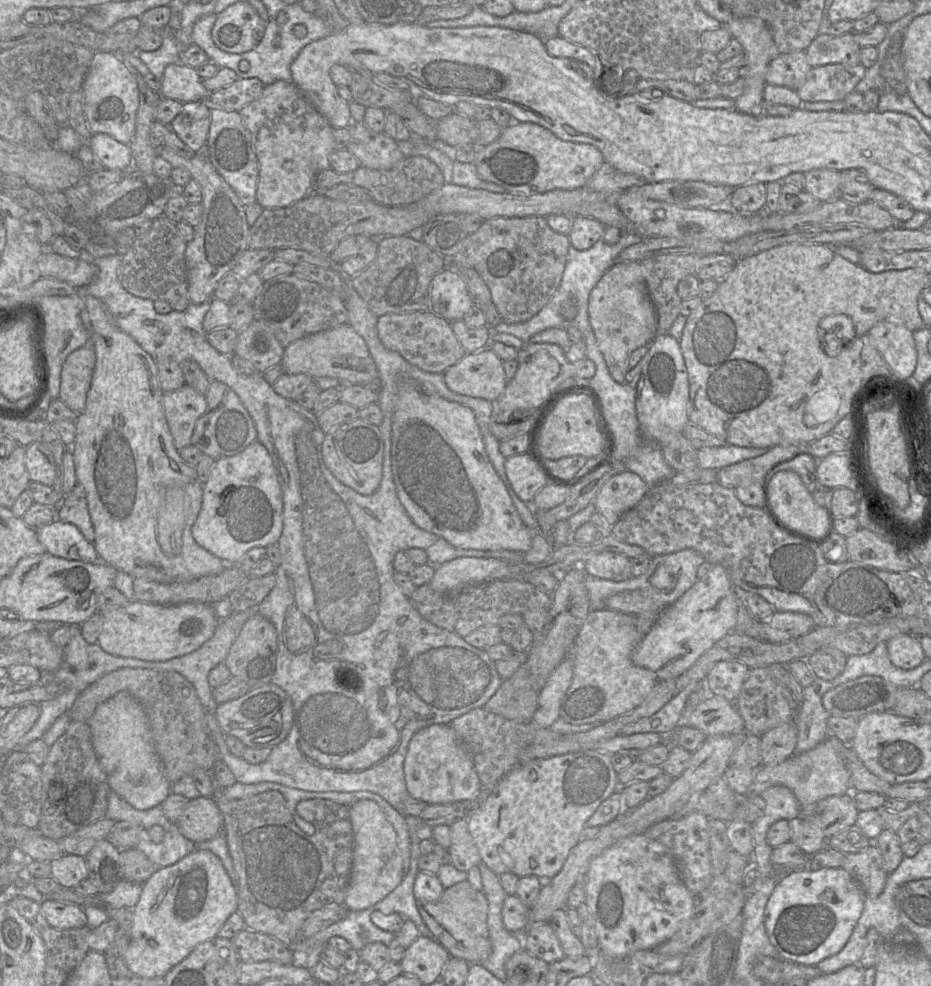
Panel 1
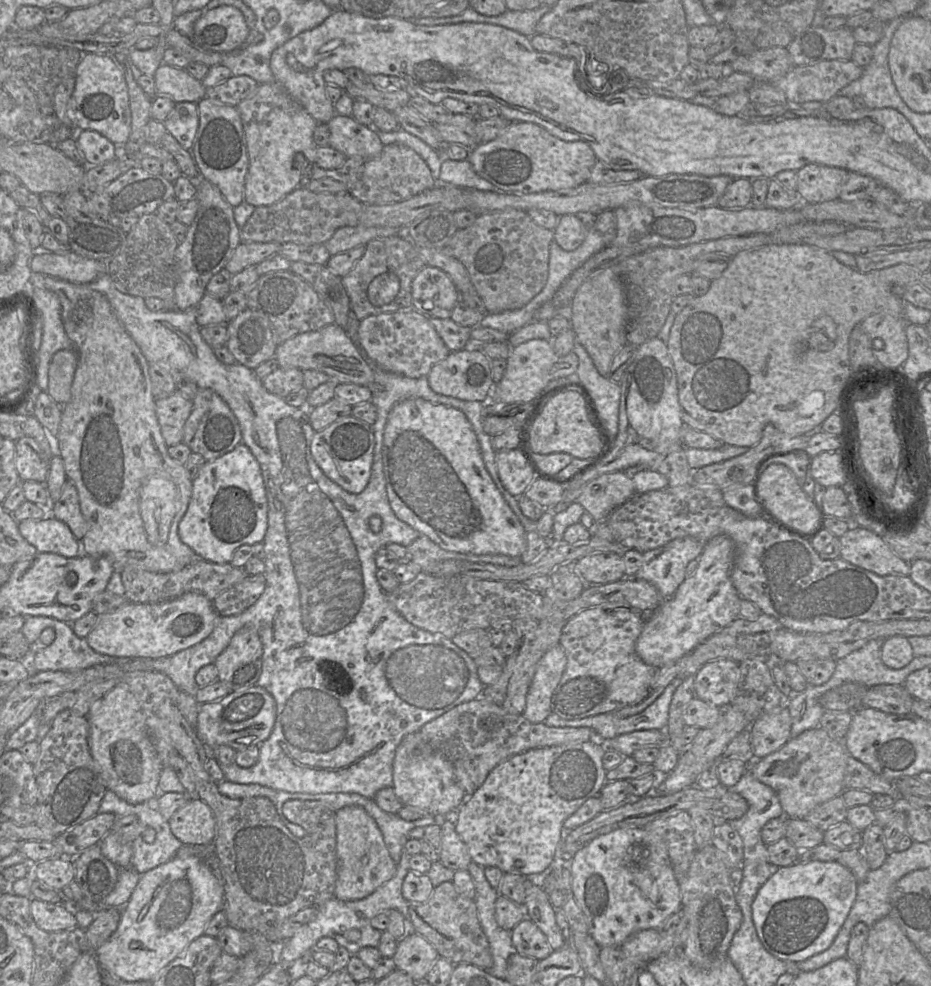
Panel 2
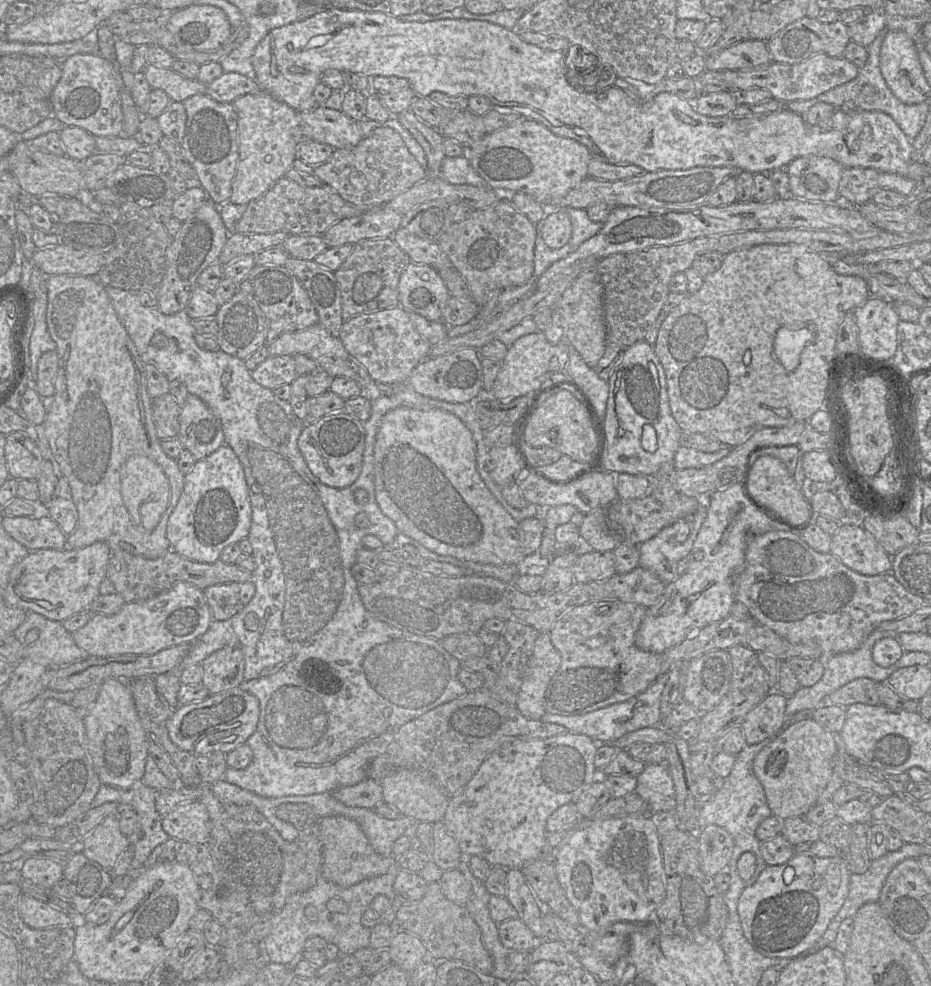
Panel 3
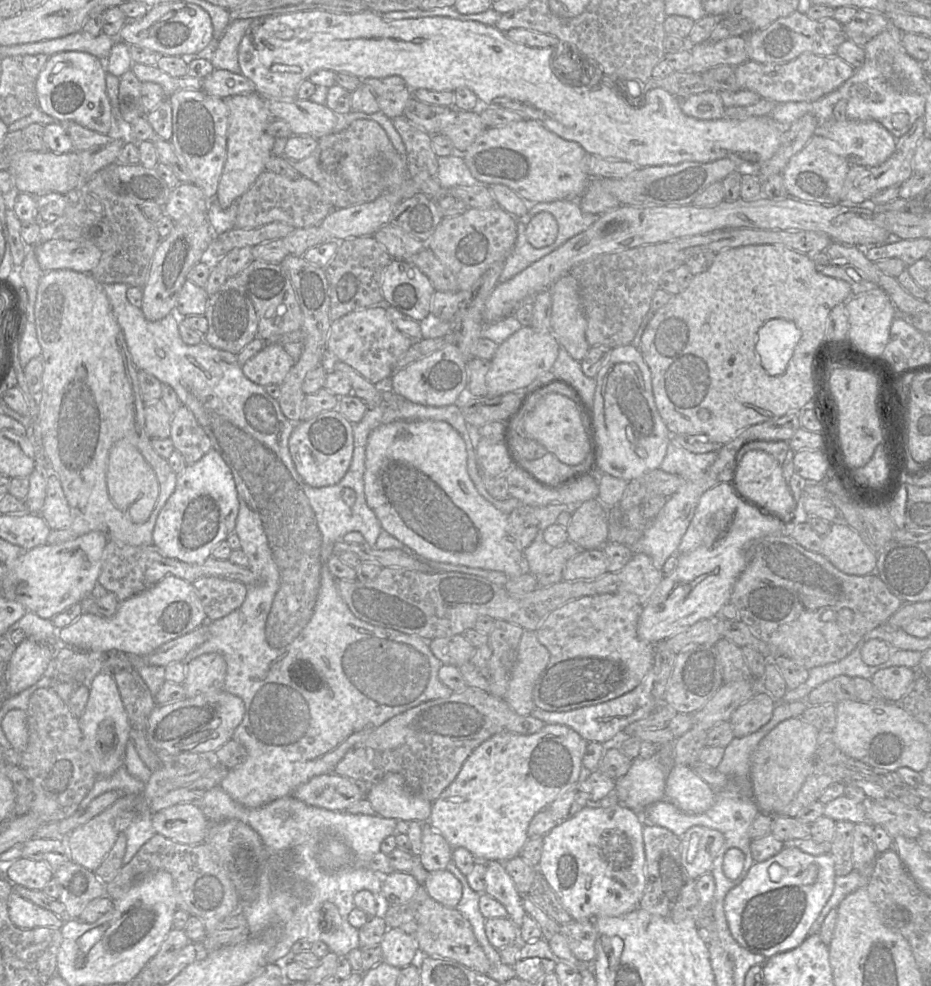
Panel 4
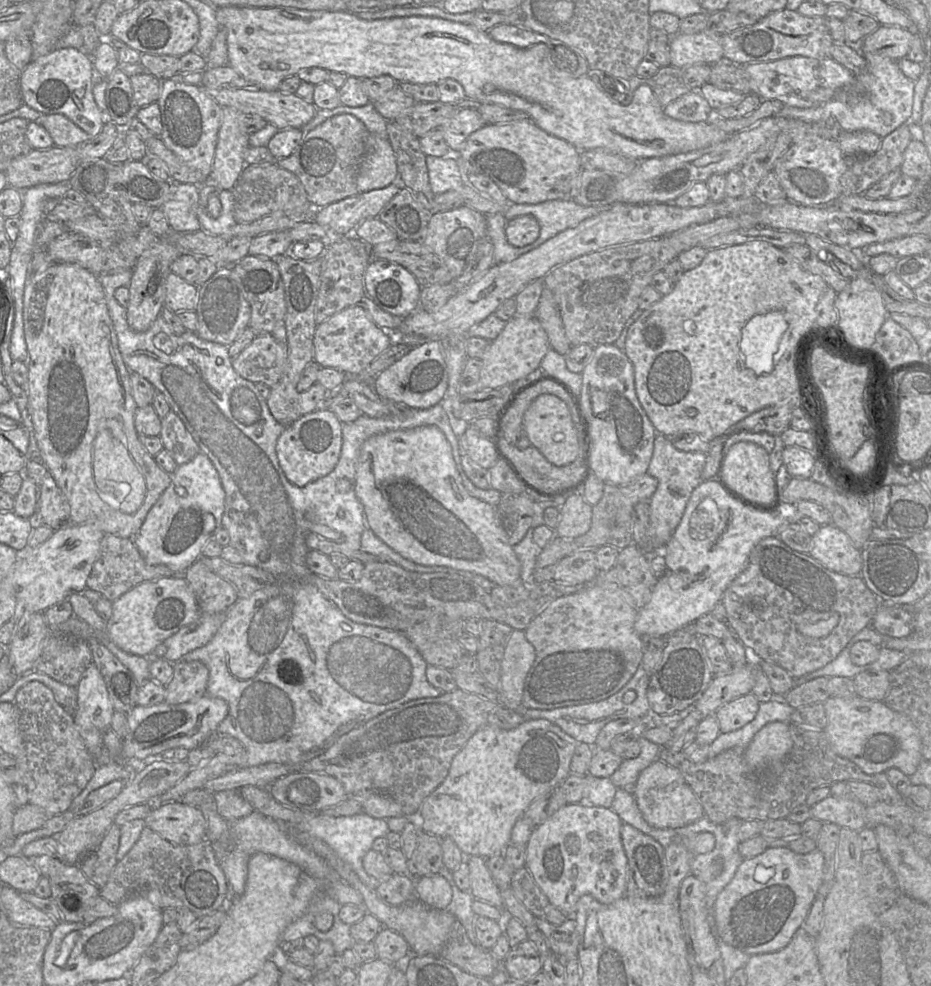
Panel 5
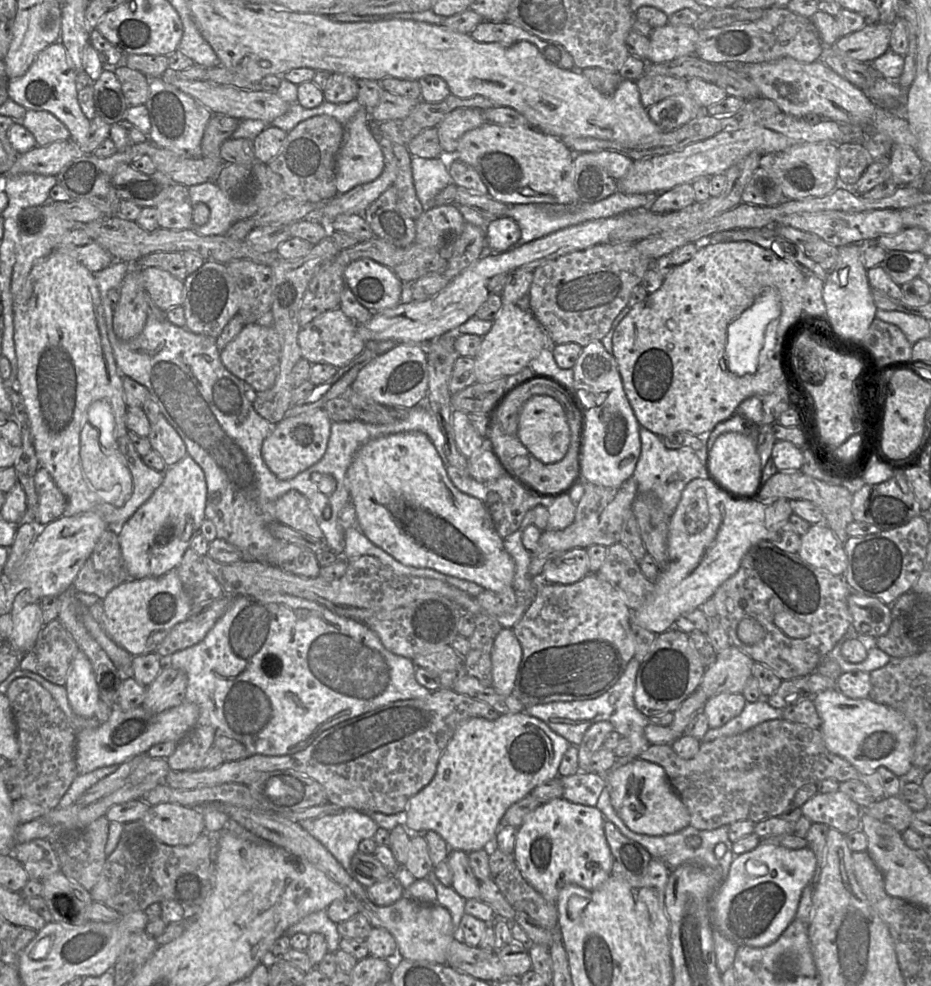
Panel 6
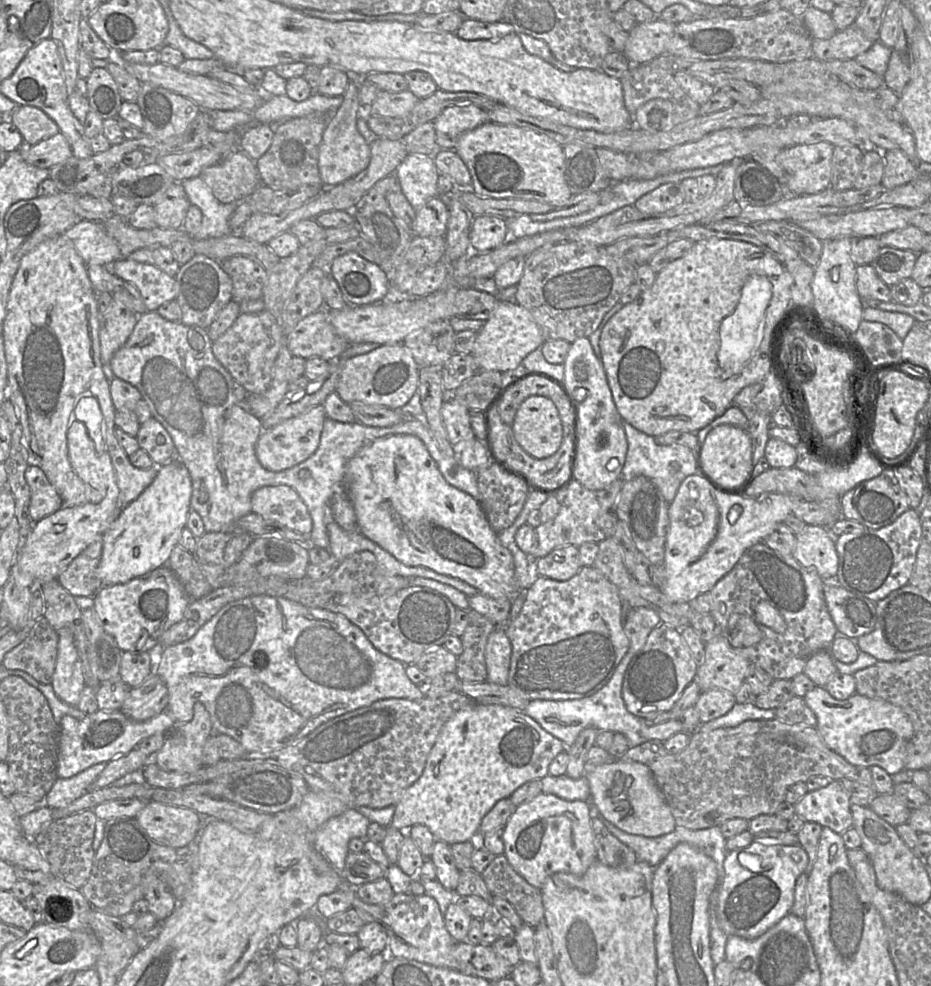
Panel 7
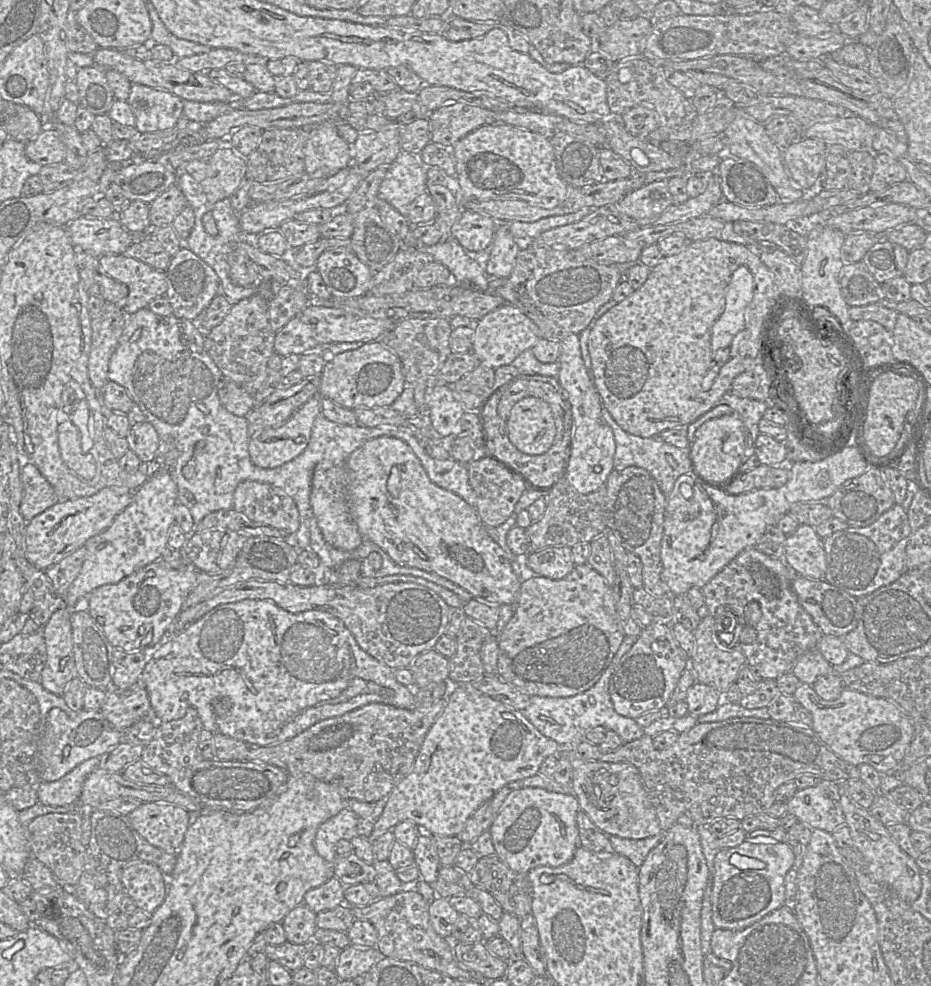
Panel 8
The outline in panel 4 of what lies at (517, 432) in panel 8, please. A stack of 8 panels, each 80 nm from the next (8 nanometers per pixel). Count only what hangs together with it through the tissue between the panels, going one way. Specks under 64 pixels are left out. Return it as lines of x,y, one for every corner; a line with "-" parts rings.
546,393
540,398
525,419
524,432
567,465
586,462
591,454
591,433
587,419
580,406
562,393

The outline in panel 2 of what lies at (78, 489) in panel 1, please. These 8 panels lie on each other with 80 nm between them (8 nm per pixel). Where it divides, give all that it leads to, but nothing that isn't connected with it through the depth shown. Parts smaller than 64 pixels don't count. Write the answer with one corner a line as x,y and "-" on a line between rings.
67,479
62,487
61,495
52,504
55,519
64,522
79,541
87,532
87,523
80,510
78,492
75,485

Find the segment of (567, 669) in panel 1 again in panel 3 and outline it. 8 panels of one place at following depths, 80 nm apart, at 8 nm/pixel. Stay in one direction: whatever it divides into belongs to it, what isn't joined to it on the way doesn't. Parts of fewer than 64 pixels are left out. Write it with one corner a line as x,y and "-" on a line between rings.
540,633
535,641
515,704
517,711
522,716
532,720
540,720
546,713
544,707
545,692
551,678
559,668
560,662
560,654
554,647
549,634

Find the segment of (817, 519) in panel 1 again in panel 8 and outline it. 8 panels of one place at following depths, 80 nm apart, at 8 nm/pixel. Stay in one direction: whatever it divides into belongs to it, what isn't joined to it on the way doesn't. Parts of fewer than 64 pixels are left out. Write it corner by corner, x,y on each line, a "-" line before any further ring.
723,415
703,423
696,430
689,450
694,471
702,478
718,483
732,483
743,474
740,467
747,459
744,455
745,429
739,415

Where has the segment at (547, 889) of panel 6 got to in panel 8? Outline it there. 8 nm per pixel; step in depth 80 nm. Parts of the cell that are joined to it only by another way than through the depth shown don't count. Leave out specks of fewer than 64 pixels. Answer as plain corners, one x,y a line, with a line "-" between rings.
537,787
513,789
489,829
497,856
523,875
539,866
567,864
581,846
576,823
579,810
578,799
573,793
557,793

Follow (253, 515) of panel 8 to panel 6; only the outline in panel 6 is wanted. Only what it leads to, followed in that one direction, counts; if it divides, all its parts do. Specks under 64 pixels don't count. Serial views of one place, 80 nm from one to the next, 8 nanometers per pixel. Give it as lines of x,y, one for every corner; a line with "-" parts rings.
295,490
286,492
273,502
273,508
274,520
279,523
317,539
324,538
307,500
299,492

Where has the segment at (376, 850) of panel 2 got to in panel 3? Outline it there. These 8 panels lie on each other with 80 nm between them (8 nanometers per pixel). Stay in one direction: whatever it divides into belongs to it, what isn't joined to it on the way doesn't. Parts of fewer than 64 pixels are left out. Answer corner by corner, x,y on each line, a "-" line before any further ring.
347,817
322,818
319,835
322,845
321,876
338,886
346,888
370,877
384,875
395,864
395,858
377,853
358,823

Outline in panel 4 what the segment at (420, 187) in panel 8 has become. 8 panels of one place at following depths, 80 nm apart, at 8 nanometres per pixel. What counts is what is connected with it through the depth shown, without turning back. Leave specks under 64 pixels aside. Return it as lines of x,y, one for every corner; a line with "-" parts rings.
461,155
438,157
438,180
443,190
482,184
473,177

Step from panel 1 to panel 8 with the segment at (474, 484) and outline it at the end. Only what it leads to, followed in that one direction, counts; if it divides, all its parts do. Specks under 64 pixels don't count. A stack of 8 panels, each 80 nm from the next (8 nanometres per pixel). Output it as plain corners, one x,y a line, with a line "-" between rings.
393,437
369,440
347,458
346,469
350,510
364,539
377,544
396,563
445,577
469,591
473,598
489,604
516,606
522,581
503,549
486,531
476,508
435,484
406,442

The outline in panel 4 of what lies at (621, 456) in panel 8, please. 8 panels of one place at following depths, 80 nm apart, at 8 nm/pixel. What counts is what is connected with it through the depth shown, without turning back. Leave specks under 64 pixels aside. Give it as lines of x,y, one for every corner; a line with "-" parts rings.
675,441
669,443
667,453
659,469
683,478
684,484
671,496
656,517
651,521
643,535
631,546
633,553
645,553
652,560
655,568
661,570
669,557
675,555
698,505
701,495
717,485
716,479
709,478
707,469
717,458
717,452
692,453

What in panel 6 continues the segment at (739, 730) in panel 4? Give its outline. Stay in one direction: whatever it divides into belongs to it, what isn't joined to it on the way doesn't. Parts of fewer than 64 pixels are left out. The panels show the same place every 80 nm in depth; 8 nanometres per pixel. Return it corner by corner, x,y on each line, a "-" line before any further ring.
723,692
709,698
701,712
707,717
710,728
719,728
740,715
747,703
742,694

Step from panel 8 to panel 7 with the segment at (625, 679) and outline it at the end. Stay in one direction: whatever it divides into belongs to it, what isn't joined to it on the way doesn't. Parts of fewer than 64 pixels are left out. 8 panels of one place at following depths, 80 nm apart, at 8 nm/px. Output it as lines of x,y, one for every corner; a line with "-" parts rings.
664,623
653,628
644,646
634,654
625,670
622,698
627,710
639,718
670,711
683,690
695,680
698,664
679,630

